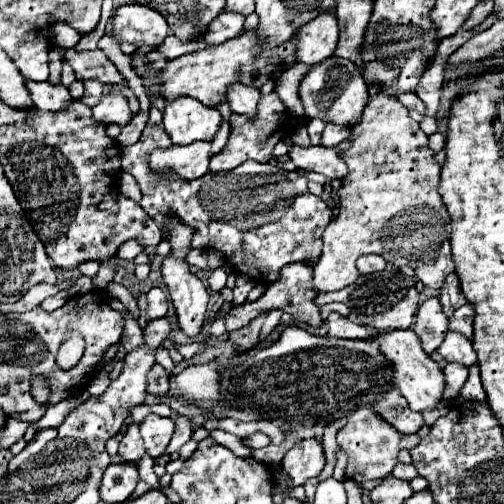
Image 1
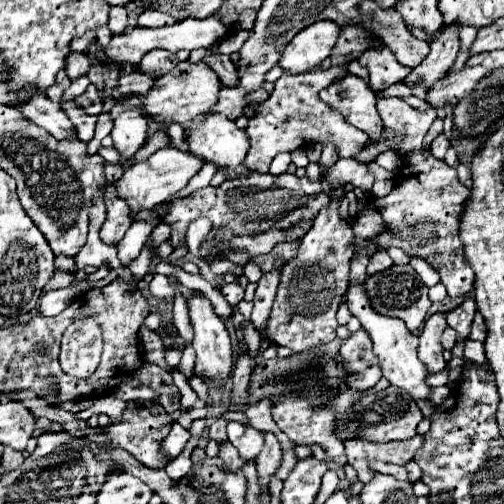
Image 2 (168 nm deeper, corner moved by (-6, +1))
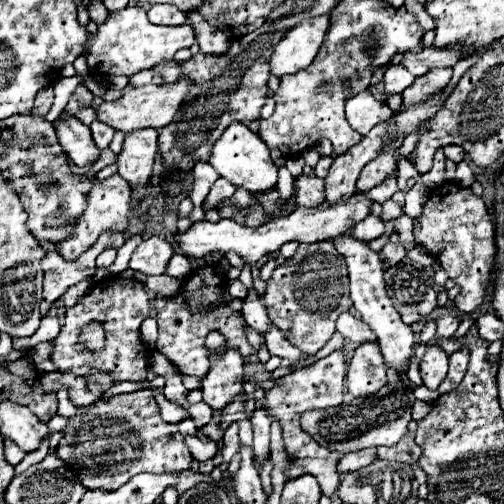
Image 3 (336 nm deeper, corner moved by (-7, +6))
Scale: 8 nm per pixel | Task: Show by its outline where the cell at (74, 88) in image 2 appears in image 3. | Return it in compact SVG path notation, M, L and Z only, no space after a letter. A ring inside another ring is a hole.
M75 74L71 78L59 78L53 86L55 86L55 97L54 103L51 107L51 110L45 115L45 119L49 122L54 122L61 112L67 106L71 94L75 92L75 88L83 84L83 76L81 74Z

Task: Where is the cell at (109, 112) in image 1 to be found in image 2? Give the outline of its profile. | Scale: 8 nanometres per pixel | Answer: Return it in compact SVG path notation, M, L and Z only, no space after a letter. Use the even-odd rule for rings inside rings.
M124 111L114 119L114 129L110 137L114 139L114 149L120 153L118 165L128 167L130 159L148 139L148 121L138 113Z

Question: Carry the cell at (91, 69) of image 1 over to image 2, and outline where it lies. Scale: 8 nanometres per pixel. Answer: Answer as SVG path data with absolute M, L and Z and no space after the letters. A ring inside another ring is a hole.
M132 71L132 73L124 73L120 79L118 79L118 91L122 91L124 95L144 95L152 89L152 83L154 79L146 73L138 73L138 71Z

